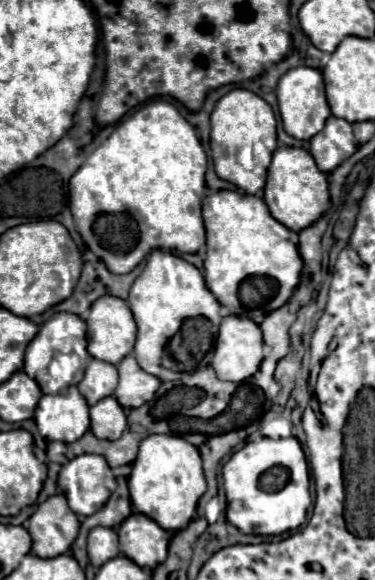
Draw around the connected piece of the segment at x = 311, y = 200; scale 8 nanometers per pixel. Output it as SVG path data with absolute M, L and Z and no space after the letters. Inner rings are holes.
M282 146L274 152L272 164L268 168L264 202L268 204L270 214L274 214L274 218L278 218L278 222L282 222L286 228L290 228L294 232L308 228L328 210L328 204L330 204L328 180L326 180L326 174L318 170L318 166L308 150Z

